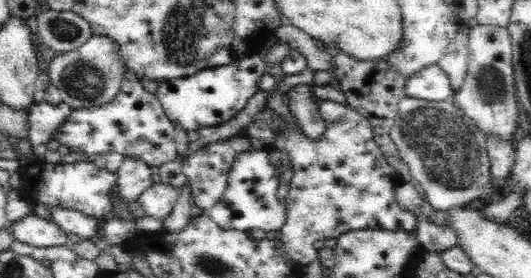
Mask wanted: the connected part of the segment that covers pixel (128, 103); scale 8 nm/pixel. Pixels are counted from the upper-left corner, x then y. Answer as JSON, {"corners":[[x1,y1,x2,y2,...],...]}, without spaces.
{"corners":[[126,67,119,92,105,104,71,108,71,112,50,134,51,146,64,145,70,153,94,157,102,153,118,153,125,159,142,161,146,165,159,167,170,161,179,161,174,136,176,128,162,109,155,94,142,88,136,74]]}

